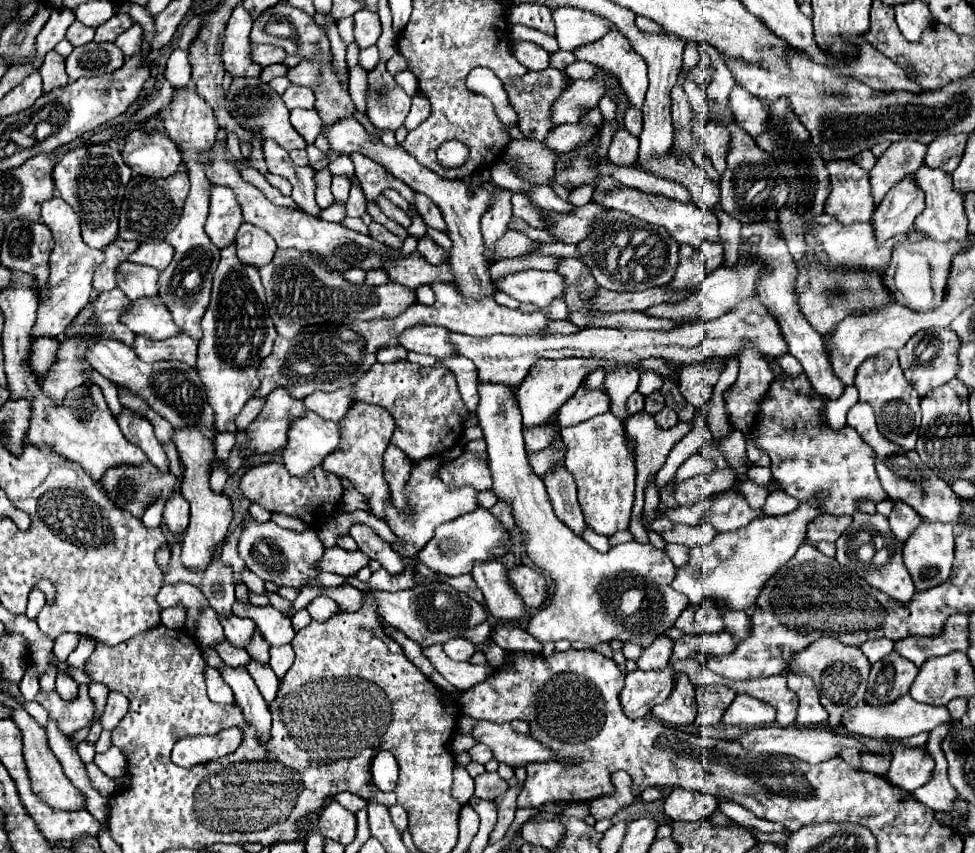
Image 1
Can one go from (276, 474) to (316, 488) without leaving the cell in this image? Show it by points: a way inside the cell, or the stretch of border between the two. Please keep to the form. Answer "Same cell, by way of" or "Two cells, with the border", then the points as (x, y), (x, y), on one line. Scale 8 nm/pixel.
Same cell, by way of (278, 493), (305, 488), (314, 495)

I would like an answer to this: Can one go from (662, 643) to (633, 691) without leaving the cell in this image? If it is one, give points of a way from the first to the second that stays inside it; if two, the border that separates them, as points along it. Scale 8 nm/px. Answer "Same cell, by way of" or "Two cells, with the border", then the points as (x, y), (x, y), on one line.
Two cells, with the border (638, 669), (640, 669), (640, 671), (653, 671), (656, 669), (665, 669), (669, 665), (669, 660), (672, 659)

